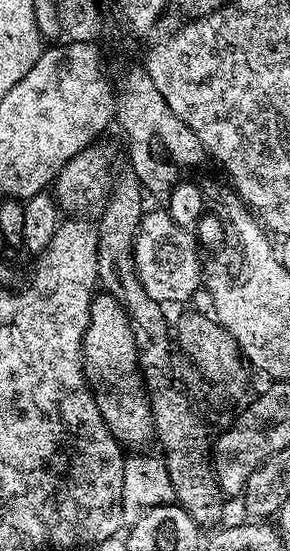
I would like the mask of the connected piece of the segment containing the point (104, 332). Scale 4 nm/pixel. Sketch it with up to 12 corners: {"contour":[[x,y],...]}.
{"contour":[[93,293],[84,376],[108,431],[153,441],[136,331],[115,293]]}

